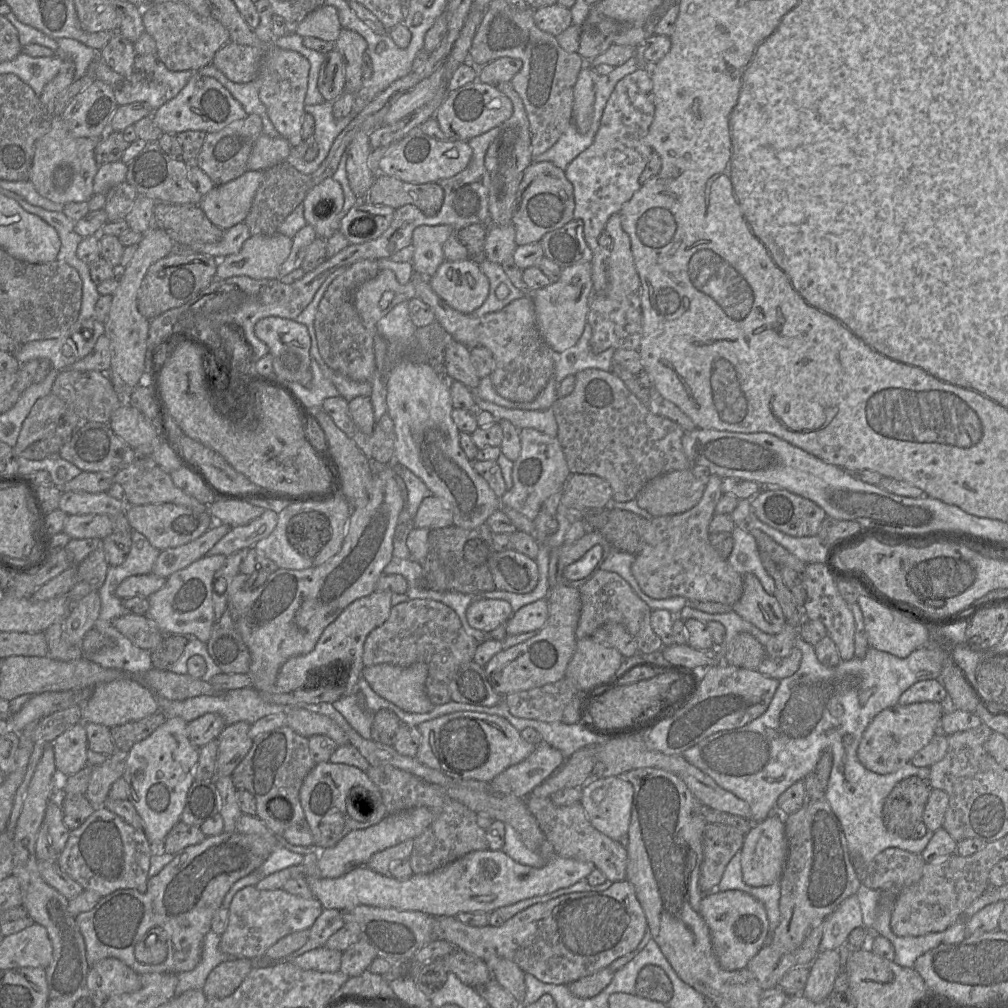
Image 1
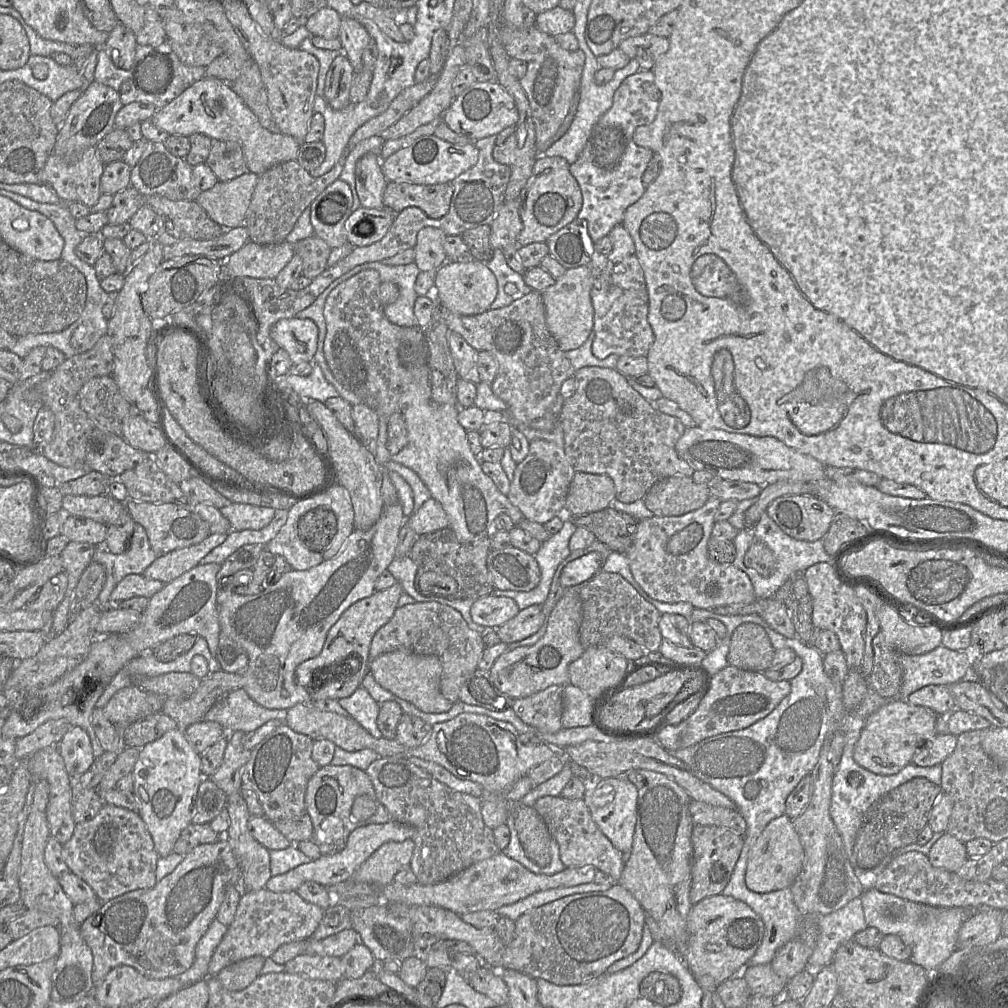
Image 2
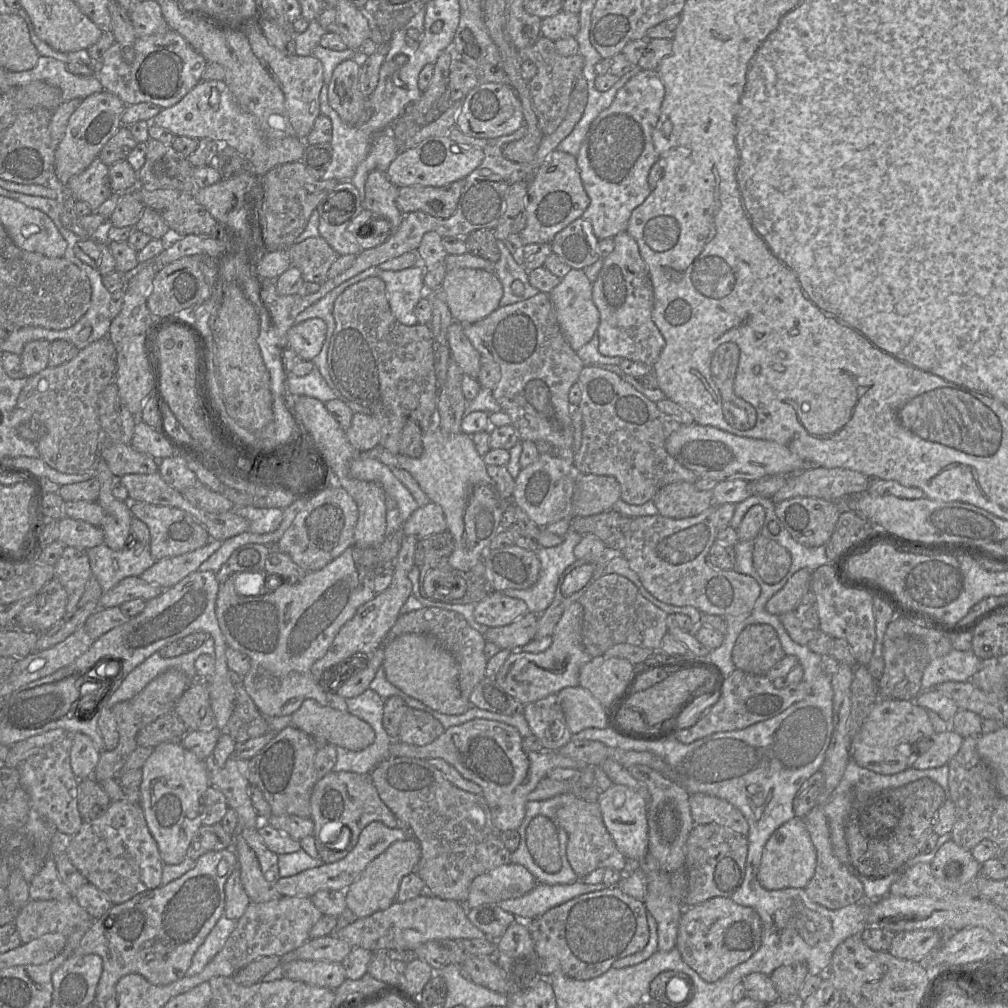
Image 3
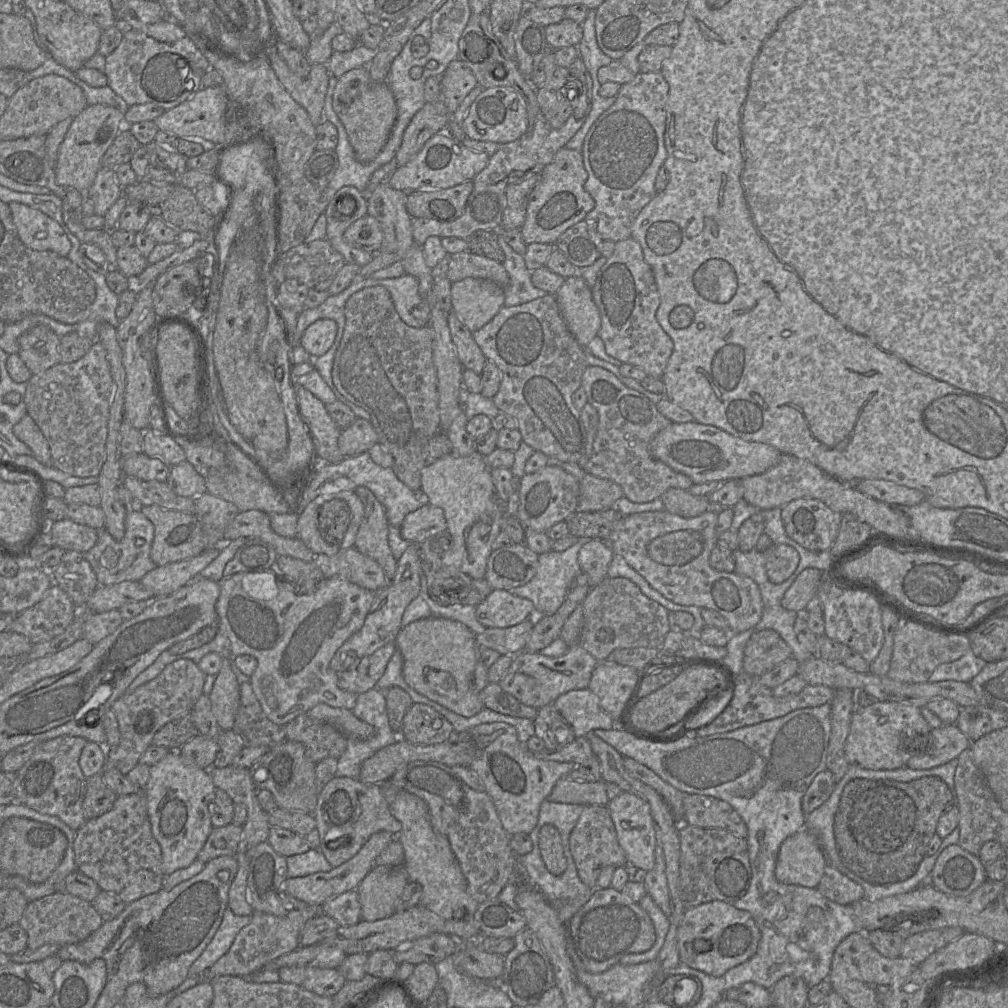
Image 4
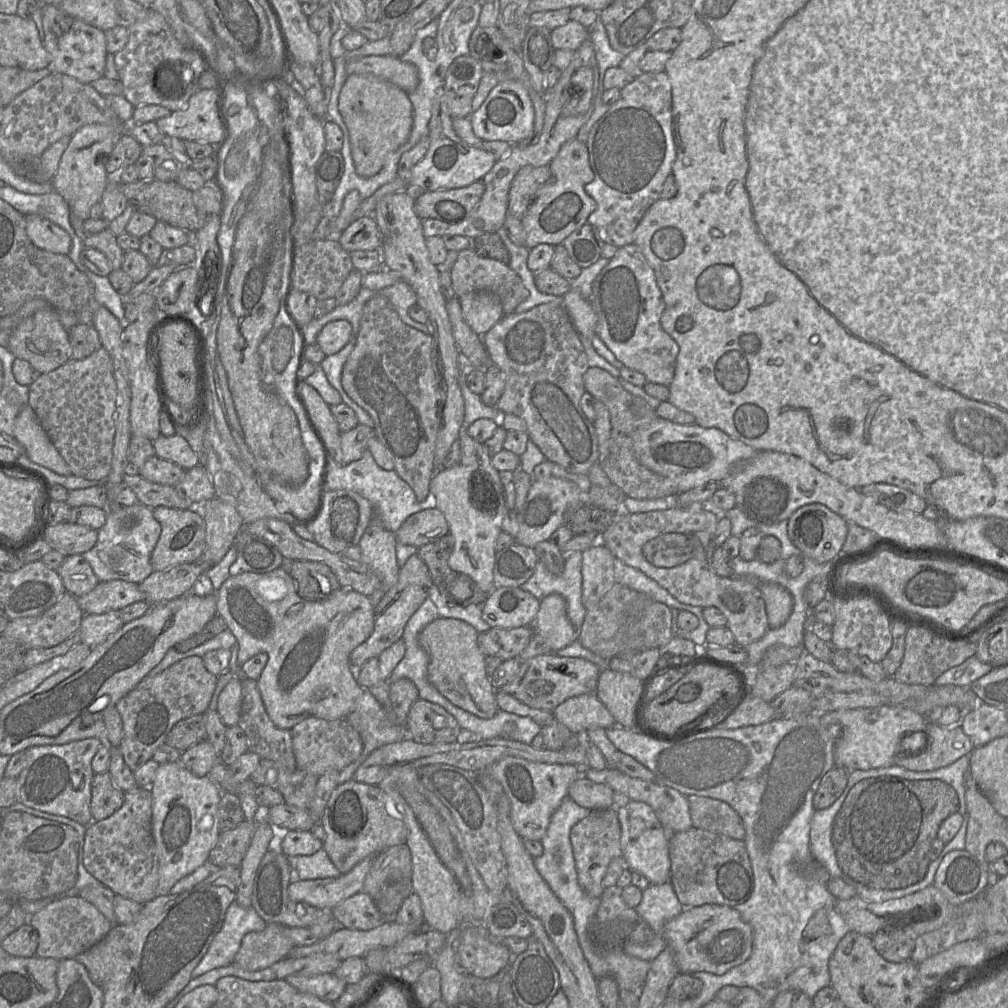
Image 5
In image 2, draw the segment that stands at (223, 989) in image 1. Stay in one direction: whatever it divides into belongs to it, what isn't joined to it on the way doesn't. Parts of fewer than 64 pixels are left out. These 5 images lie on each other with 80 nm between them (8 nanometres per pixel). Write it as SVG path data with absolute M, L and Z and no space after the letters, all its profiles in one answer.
M252 956L222 969L216 978L229 991L240 991L248 987L260 974L265 963L262 956Z

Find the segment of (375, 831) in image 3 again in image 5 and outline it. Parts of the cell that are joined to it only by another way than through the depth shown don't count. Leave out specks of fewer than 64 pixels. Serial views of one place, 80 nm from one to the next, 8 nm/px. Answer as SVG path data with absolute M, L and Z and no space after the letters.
M375 856L356 864L348 873L335 878L296 880L288 886L288 896L323 910L331 910L347 898L362 891L364 880L370 871Z

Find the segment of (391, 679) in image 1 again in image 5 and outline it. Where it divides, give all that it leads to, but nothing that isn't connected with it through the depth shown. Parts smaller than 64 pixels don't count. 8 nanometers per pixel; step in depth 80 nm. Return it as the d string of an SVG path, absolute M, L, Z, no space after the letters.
M437 618L420 633L419 642L429 656L428 679L452 704L483 719L499 711L496 689L485 671L485 655L479 648L476 630L464 621Z

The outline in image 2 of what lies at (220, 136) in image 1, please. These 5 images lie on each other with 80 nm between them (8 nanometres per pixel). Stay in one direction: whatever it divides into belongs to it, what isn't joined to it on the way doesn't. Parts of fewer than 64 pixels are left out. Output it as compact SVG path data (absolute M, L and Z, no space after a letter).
M212 141L211 150L205 164L211 168L220 182L230 181L249 172L239 143Z

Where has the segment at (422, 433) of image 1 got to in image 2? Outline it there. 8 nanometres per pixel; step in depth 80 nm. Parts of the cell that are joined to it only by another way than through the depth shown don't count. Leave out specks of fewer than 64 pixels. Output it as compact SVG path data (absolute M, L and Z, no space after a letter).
M409 384L399 400L399 412L407 428L407 444L390 461L401 464L417 474L446 512L449 528L461 542L490 538L494 520L499 514L511 517L515 526L525 519L523 513L503 495L483 472L480 460L473 454L467 431L457 420L458 405L438 404L431 399L430 384Z

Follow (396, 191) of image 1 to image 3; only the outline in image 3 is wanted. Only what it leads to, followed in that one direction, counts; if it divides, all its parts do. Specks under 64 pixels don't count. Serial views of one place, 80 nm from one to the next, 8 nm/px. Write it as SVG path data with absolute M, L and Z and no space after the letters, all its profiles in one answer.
M459 180L442 187L398 187L396 204L403 214L420 211L448 219L457 208L463 185L463 180Z

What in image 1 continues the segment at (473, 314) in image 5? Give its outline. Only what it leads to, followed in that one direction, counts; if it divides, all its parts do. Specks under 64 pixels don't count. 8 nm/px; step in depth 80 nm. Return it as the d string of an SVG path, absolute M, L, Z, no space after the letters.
M470 259L443 262L429 283L449 307L463 314L472 314L489 295L487 276Z

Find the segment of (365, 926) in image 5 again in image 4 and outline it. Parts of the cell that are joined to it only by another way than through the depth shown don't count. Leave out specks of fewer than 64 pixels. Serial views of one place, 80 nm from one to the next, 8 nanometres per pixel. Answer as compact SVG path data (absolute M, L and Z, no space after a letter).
M356 890L342 893L320 907L320 912L337 921L339 926L353 926L361 918L361 904Z

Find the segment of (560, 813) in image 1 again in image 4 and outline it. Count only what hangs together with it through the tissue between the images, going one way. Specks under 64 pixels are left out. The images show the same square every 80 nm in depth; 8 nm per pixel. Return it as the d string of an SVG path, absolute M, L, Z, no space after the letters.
M587 805L584 807L577 824L571 831L569 846L579 878L592 889L597 887L597 879L603 869L608 866L624 866L627 863L607 806Z

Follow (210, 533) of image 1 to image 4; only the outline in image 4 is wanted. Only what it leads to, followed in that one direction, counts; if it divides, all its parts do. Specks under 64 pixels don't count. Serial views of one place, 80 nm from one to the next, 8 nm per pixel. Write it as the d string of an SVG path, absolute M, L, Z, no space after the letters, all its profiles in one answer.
M220 547L206 548L200 554L184 560L156 566L146 573L140 582L154 593L154 597L164 597L176 592L212 562Z

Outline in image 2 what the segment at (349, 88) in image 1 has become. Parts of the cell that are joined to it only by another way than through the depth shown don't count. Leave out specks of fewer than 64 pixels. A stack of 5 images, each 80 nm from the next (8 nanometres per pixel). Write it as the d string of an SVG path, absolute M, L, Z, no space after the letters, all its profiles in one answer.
M342 18L339 39L342 44L341 52L351 63L355 74L359 73L363 68L363 51L371 39L369 33L358 21Z

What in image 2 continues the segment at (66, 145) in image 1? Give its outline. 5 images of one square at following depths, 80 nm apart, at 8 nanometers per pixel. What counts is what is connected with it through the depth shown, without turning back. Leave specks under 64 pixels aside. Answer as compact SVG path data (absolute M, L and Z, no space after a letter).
M96 147L87 148L78 160L65 160L52 153L41 172L41 183L50 186L63 203L80 202L91 208L102 195L100 180L104 167Z

